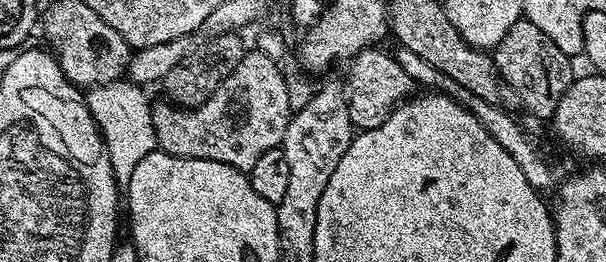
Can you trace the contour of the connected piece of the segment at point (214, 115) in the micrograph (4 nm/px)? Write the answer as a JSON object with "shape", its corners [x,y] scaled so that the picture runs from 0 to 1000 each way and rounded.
{"shape":[[[408,198],[332,405],[305,416],[277,382],[254,385],[252,485],[262,569],[297,603],[355,611],[399,656],[421,641],[434,580],[455,573],[469,546],[480,447],[477,328],[457,252],[459,225]]]}

